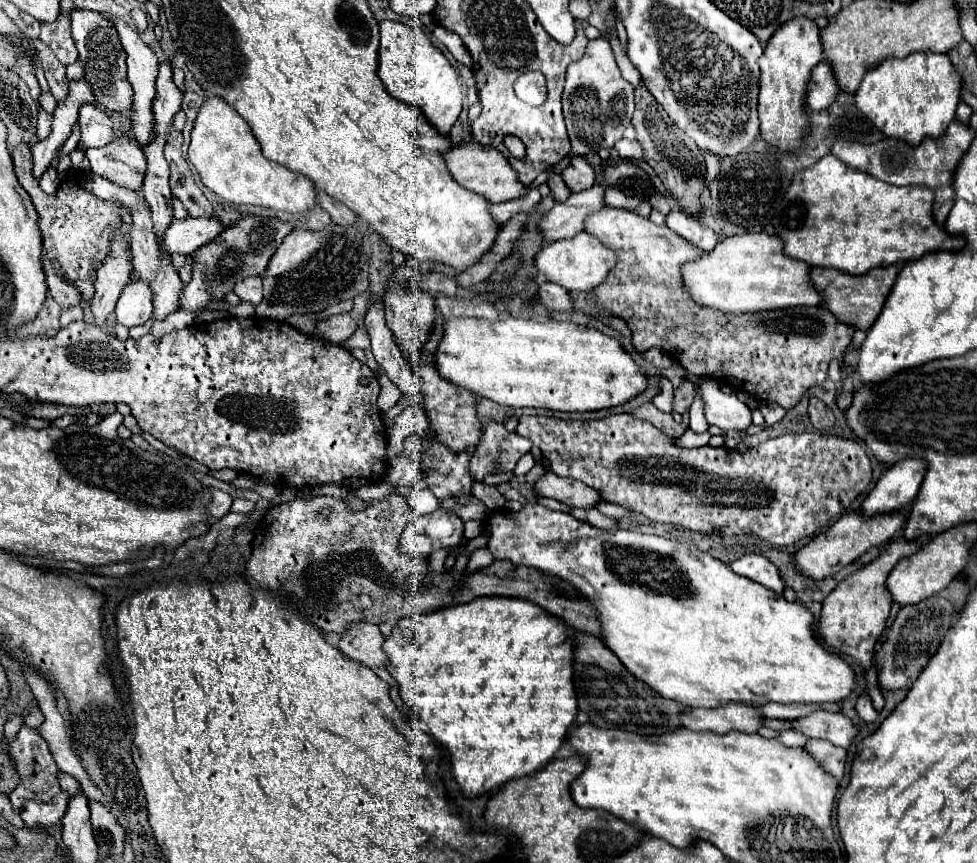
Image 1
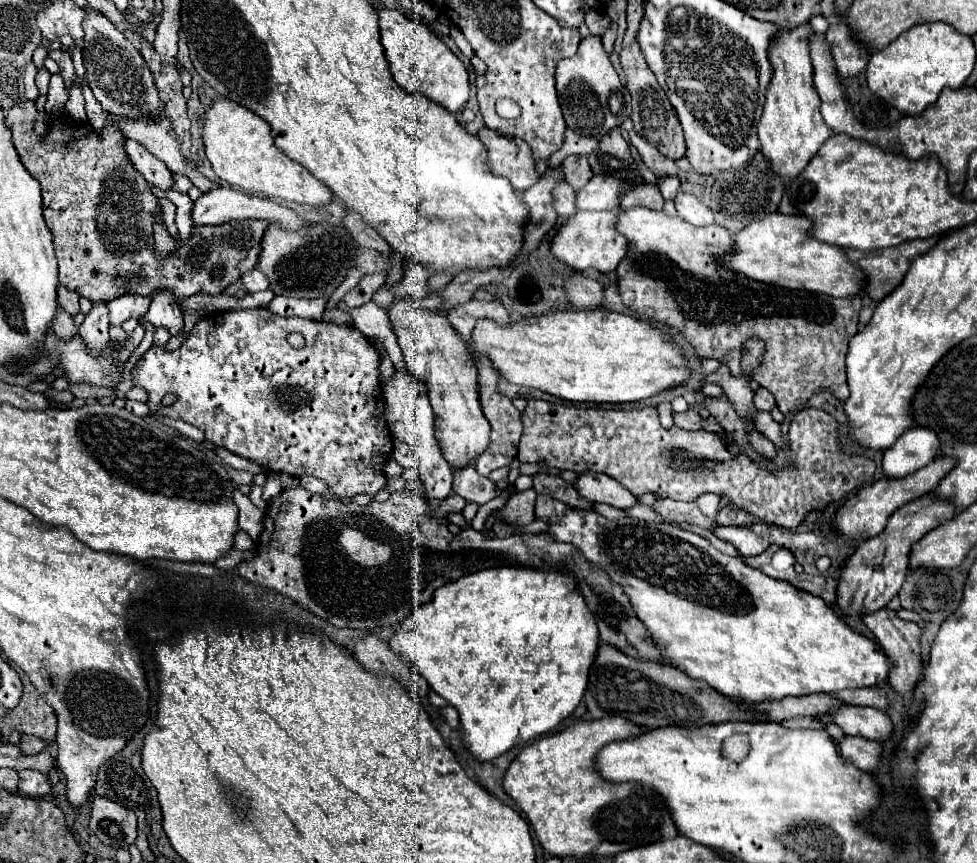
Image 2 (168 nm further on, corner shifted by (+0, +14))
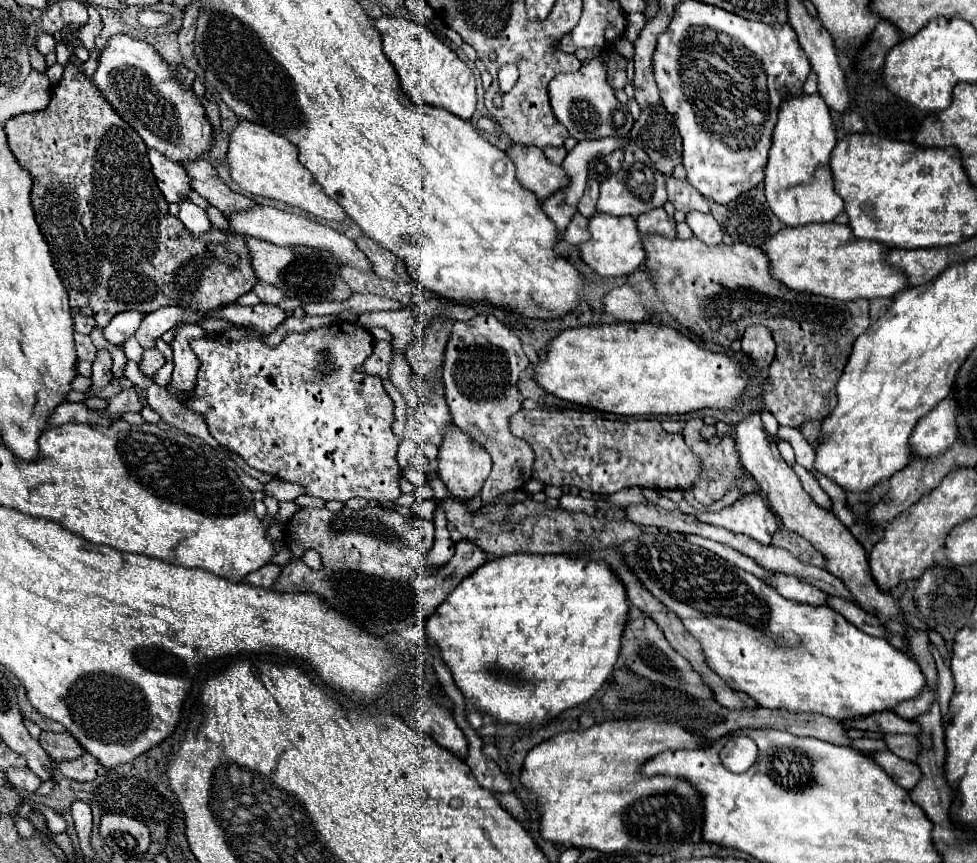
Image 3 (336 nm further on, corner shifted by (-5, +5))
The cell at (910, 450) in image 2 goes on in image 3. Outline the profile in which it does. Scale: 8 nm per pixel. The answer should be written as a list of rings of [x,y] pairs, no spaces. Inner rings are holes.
[[[950,393],[918,421],[910,443],[914,457],[936,457],[938,453],[944,453],[956,439],[956,401],[952,401]]]

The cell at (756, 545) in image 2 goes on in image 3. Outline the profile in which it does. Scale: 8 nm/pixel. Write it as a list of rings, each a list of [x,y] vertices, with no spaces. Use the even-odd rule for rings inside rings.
[[[746,493],[722,511],[694,511],[694,515],[704,523],[724,527],[732,533],[748,535],[762,545],[770,545],[772,535],[778,531],[778,517],[770,511],[768,503],[758,493]]]

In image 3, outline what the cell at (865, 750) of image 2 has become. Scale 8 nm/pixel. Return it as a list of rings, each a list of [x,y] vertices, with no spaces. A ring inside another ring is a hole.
[[[880,751],[874,755],[874,759],[898,785],[904,785],[904,789],[908,789],[908,791],[914,789],[922,777],[920,767],[916,763],[900,759],[890,751]]]

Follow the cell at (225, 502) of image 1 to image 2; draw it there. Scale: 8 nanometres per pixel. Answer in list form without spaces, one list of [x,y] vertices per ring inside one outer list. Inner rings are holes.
[[[233,492],[233,502],[239,510],[239,518],[237,518],[237,526],[239,530],[247,532],[251,536],[251,540],[257,540],[261,530],[263,530],[263,510],[259,510],[247,496],[243,496],[241,492]]]

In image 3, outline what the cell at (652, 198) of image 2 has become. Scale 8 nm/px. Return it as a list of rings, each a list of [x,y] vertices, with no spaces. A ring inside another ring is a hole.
[[[652,209],[638,219],[638,231],[642,235],[662,235],[662,237],[676,237],[676,221],[664,209]]]

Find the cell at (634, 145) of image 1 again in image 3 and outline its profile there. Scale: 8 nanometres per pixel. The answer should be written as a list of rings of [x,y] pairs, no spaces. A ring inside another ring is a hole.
[[[666,177],[666,185],[668,185],[668,199],[672,201],[672,205],[678,211],[710,213],[710,201],[706,197],[702,197],[692,185],[688,185],[688,181],[678,181],[674,177]]]

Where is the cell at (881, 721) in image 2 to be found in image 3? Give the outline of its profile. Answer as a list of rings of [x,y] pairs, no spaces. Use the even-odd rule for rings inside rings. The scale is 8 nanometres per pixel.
[[[886,735],[884,737],[890,751],[902,759],[916,761],[920,755],[920,741],[912,735]]]

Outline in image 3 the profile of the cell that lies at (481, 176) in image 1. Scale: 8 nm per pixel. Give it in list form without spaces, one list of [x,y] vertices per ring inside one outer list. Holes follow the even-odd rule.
[[[512,145],[506,153],[514,161],[522,185],[530,189],[540,201],[568,187],[568,175],[562,171],[562,167],[550,163],[542,149]]]

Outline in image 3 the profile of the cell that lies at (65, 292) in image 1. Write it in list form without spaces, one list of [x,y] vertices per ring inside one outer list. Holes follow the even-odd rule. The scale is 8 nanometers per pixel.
[[[76,313],[74,315],[74,329],[78,333],[84,333],[84,335],[90,335],[90,331],[96,327],[96,321],[92,317],[86,317],[82,313]]]

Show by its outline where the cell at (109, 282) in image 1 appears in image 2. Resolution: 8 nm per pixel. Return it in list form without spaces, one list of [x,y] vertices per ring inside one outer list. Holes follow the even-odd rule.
[[[95,302],[91,312],[85,316],[83,324],[79,326],[79,334],[93,354],[97,354],[99,348],[103,348],[107,344],[107,340],[109,340],[107,330],[109,330],[107,302]]]

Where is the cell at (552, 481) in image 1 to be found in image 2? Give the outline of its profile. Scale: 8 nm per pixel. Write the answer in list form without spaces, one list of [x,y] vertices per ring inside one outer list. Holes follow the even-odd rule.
[[[597,472],[577,474],[575,488],[589,502],[603,502],[621,510],[637,504],[637,498],[627,488],[623,488],[619,482],[615,482],[605,474],[597,474]]]

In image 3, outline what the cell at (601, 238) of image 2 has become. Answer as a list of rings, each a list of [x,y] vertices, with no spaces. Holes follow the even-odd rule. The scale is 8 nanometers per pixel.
[[[598,213],[590,219],[590,233],[592,233],[592,239],[580,245],[580,251],[582,251],[584,263],[590,269],[594,269],[598,275],[602,277],[630,275],[646,261],[646,253],[642,247],[642,235],[636,229],[634,217],[628,217],[628,215],[616,217],[608,213]]]

